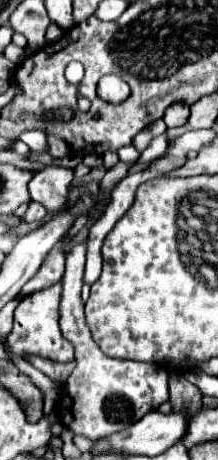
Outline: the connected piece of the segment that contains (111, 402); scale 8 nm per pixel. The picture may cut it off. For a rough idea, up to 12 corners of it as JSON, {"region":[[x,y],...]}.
{"region":[[85,244],[67,254],[61,332],[75,346],[59,414],[99,440],[169,400],[153,362],[109,358],[85,322]]}

